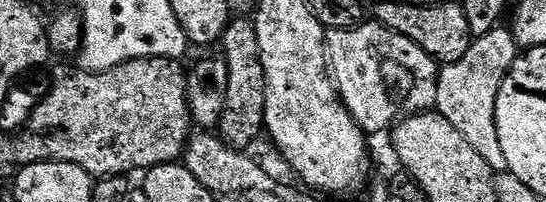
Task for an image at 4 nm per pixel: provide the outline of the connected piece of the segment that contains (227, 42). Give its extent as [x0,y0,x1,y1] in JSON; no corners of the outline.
[219,16,267,151]

